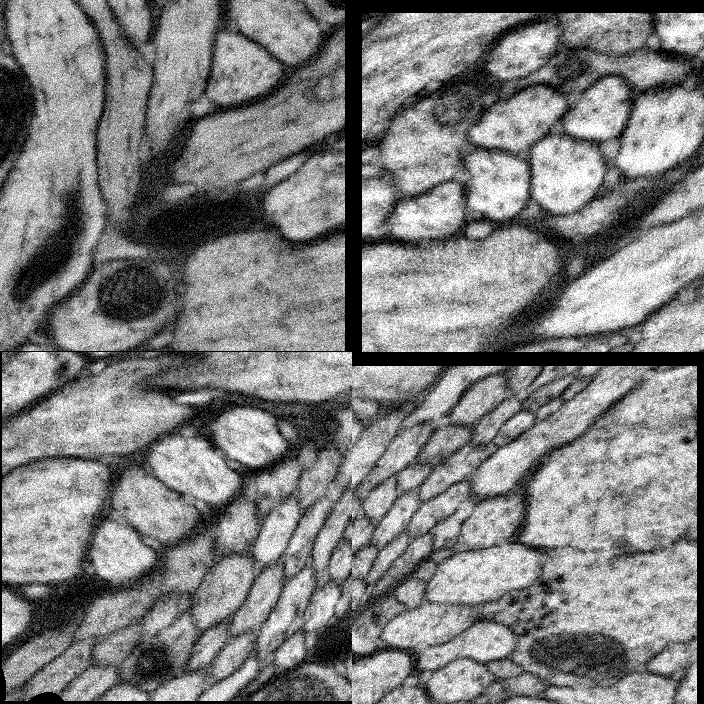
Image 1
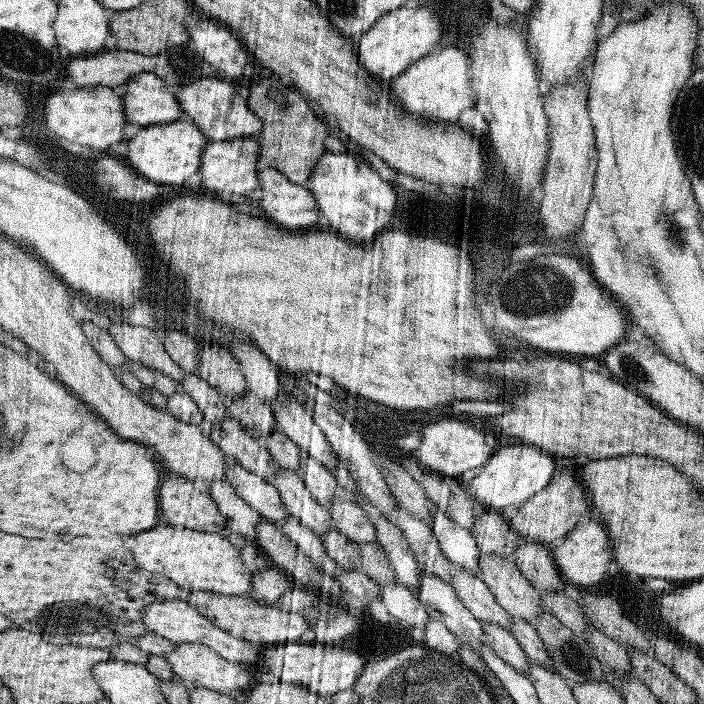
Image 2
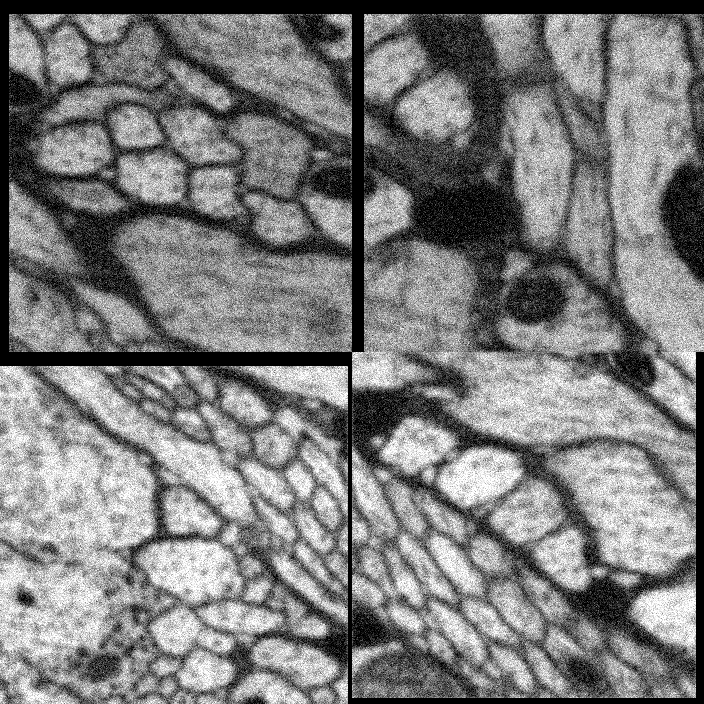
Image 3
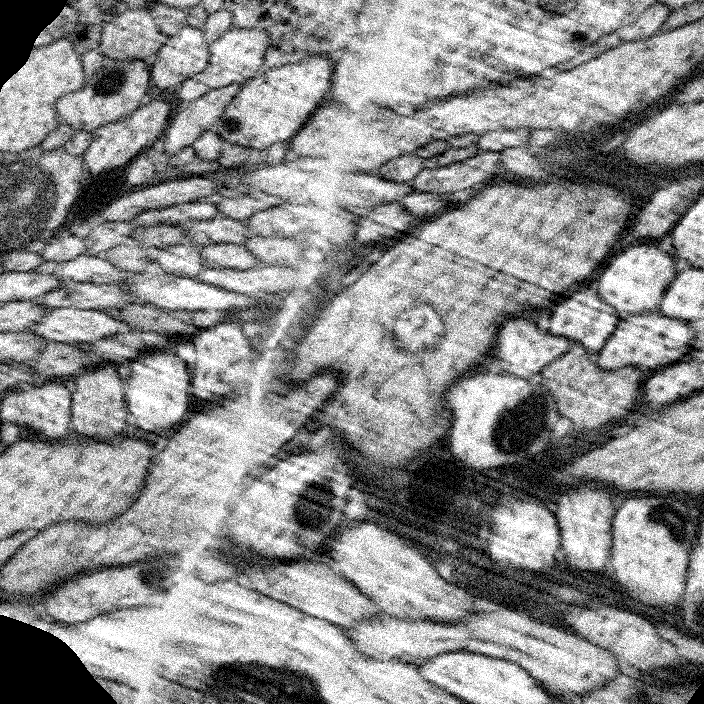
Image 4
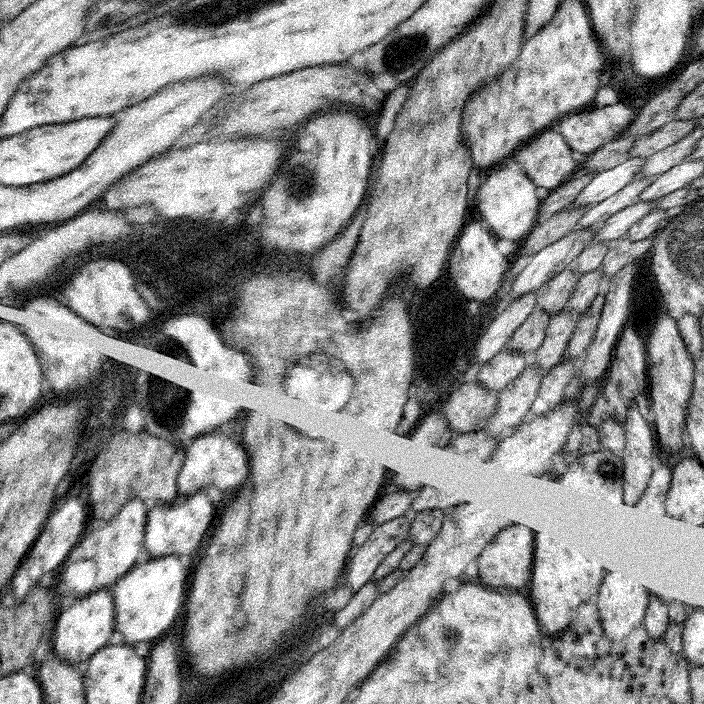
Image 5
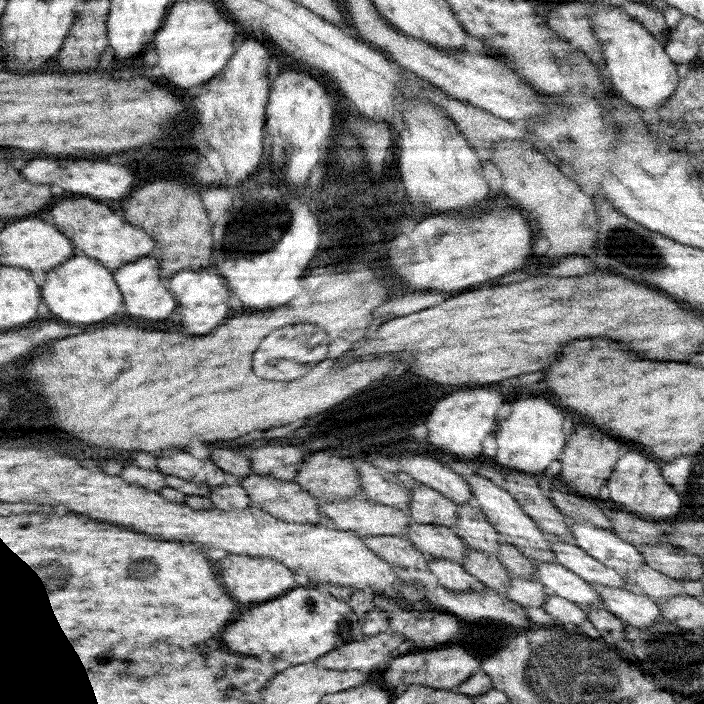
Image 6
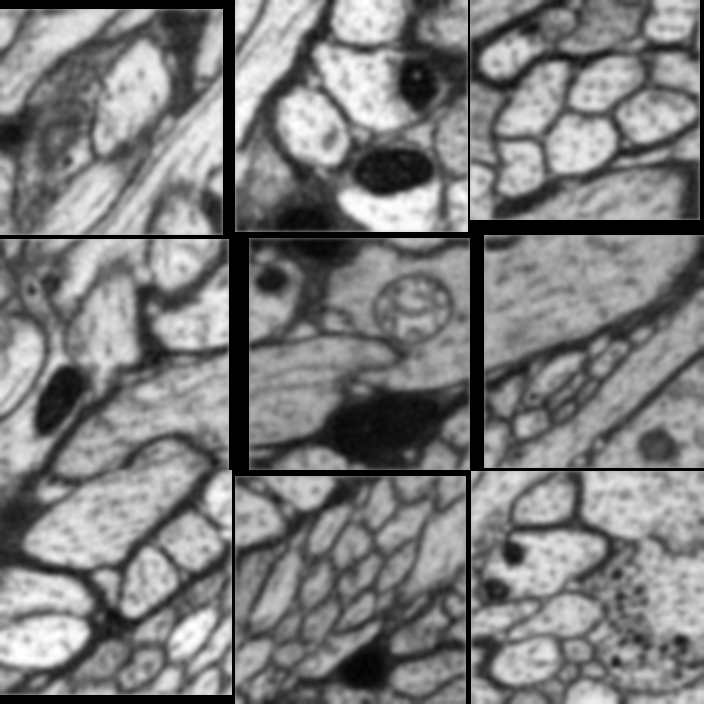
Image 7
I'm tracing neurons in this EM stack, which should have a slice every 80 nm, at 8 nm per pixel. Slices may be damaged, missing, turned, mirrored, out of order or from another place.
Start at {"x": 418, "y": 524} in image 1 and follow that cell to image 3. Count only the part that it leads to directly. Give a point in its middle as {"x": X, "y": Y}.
{"x": 275, "y": 521}

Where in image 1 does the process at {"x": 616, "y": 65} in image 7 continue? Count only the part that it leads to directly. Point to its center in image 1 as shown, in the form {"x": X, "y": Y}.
{"x": 600, "y": 111}

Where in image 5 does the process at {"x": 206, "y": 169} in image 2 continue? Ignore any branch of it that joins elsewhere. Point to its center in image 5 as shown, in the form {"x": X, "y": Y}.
{"x": 183, "y": 524}

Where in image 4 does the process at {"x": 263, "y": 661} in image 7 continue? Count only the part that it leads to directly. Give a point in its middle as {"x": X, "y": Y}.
{"x": 95, "y": 270}

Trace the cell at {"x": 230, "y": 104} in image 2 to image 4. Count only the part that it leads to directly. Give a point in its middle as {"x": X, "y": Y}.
{"x": 649, "y": 341}

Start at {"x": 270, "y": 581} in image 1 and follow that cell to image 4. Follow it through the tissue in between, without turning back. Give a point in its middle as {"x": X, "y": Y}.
{"x": 21, "y": 315}

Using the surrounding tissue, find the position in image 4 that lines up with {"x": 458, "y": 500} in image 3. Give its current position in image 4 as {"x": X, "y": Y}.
{"x": 147, "y": 371}

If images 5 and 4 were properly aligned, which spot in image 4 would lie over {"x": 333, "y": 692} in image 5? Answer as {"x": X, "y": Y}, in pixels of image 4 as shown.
{"x": 565, "y": 82}

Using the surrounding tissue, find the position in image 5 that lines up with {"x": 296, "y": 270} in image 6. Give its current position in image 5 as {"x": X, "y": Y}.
{"x": 224, "y": 356}

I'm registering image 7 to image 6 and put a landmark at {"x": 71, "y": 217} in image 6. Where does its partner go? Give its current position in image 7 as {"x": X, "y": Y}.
{"x": 547, "y": 77}

